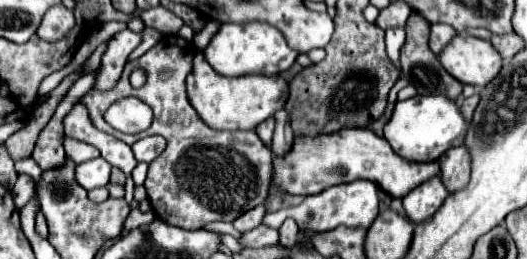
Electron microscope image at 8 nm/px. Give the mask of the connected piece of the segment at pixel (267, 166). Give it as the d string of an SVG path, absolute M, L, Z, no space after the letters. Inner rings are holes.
M165 35L155 47L151 47L145 55L135 61L127 61L121 83L113 91L89 91L83 97L83 103L89 107L89 115L93 125L127 145L149 137L161 135L167 139L167 147L163 157L157 157L149 165L149 173L145 179L145 189L149 203L159 219L169 225L183 229L203 229L213 221L233 223L245 211L261 205L271 189L271 149L261 143L255 131L215 131L209 129L195 109L187 103L185 93L185 77L191 71L195 49L189 41L179 35ZM133 69L143 69L147 73L147 81L143 87L135 89L129 83L129 75ZM135 95L143 99L153 109L153 123L147 131L137 135L123 135L105 123L103 113L117 99Z

